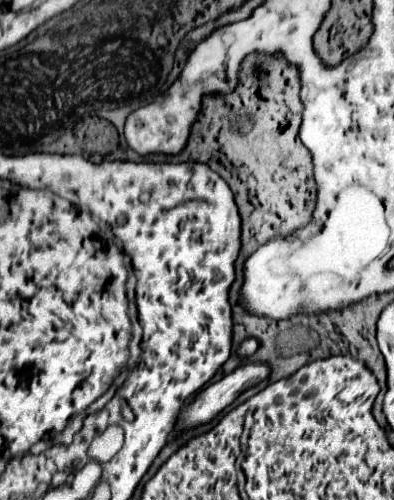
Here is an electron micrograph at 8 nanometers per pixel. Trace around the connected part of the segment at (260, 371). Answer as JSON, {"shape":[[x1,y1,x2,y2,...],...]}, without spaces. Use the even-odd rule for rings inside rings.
{"shape":[[247,362,247,364,239,366,231,374,227,374,223,380,211,384,203,392,199,392,199,396,183,410,183,416,179,418,175,432,213,420,241,392,245,392,249,386,263,382,267,376,269,376,267,364,249,364]]}

